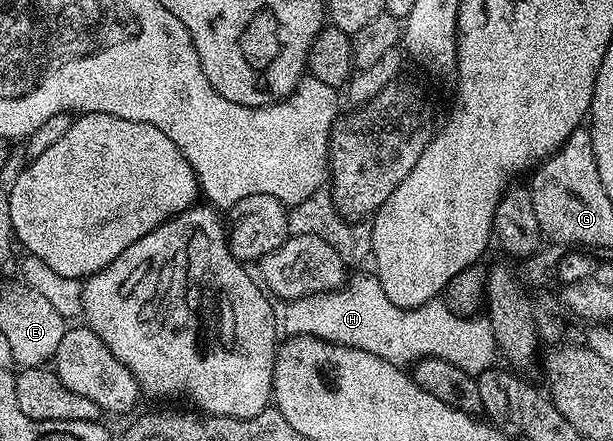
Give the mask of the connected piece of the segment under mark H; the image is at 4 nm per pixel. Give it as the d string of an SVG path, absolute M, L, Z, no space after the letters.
M369 276L356 278L351 282L352 279L340 289L328 290L325 294L306 294L302 298L291 299L285 305L288 307L284 310L283 333L288 336L305 334L311 338L336 342L339 346L358 348L362 352L370 352L370 356L378 356L401 368L411 367L420 358L441 358L450 360L450 364L458 364L462 372L478 376L482 371L491 370L497 365L496 341L487 317L457 314L444 300L433 300L415 308L396 306L386 296L379 278Z

